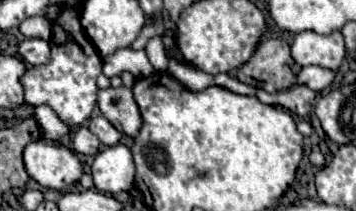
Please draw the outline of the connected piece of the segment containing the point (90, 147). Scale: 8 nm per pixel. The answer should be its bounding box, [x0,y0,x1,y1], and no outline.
[73,127,99,155]

